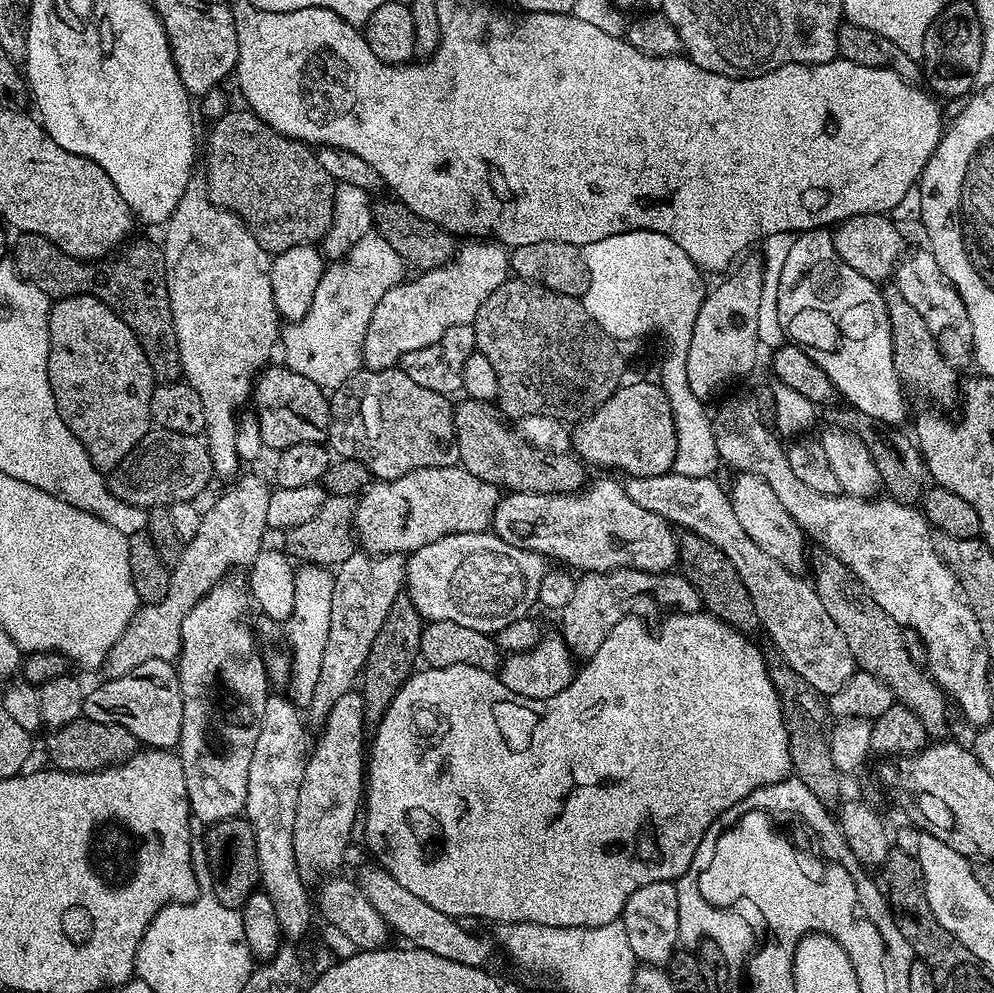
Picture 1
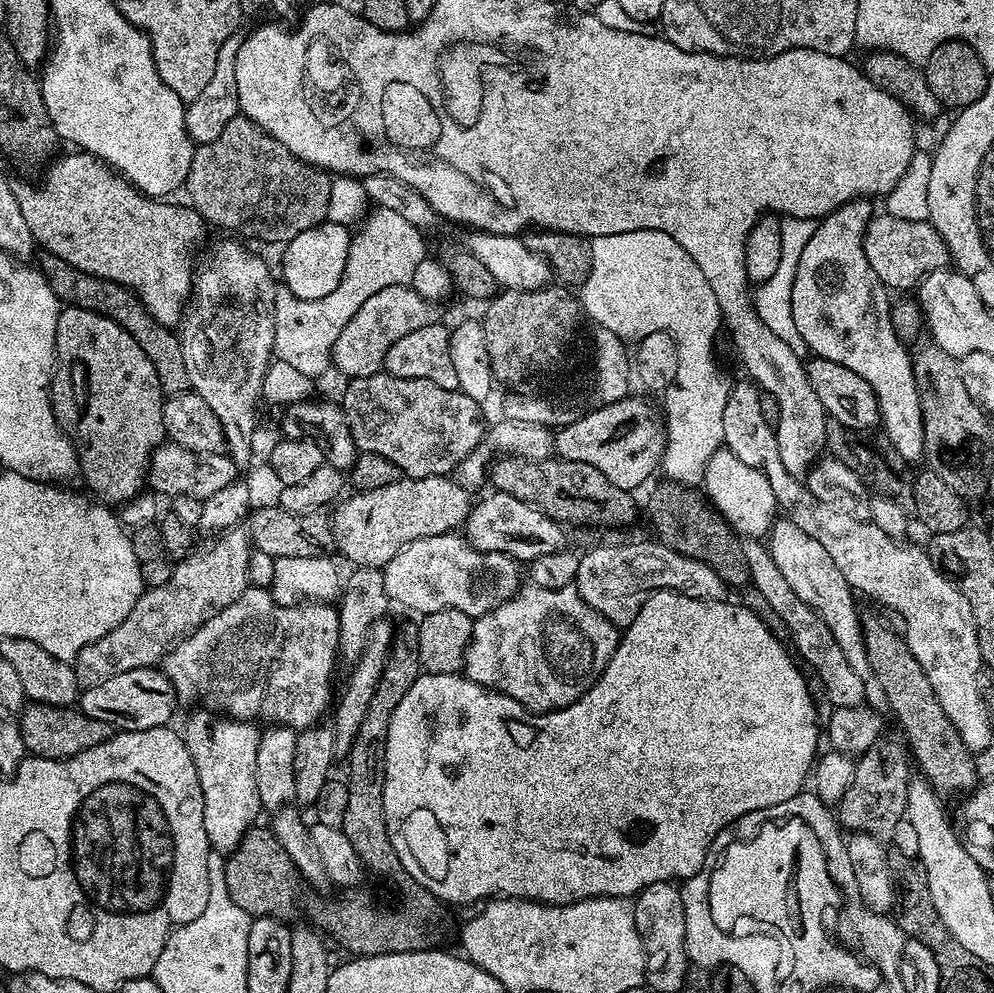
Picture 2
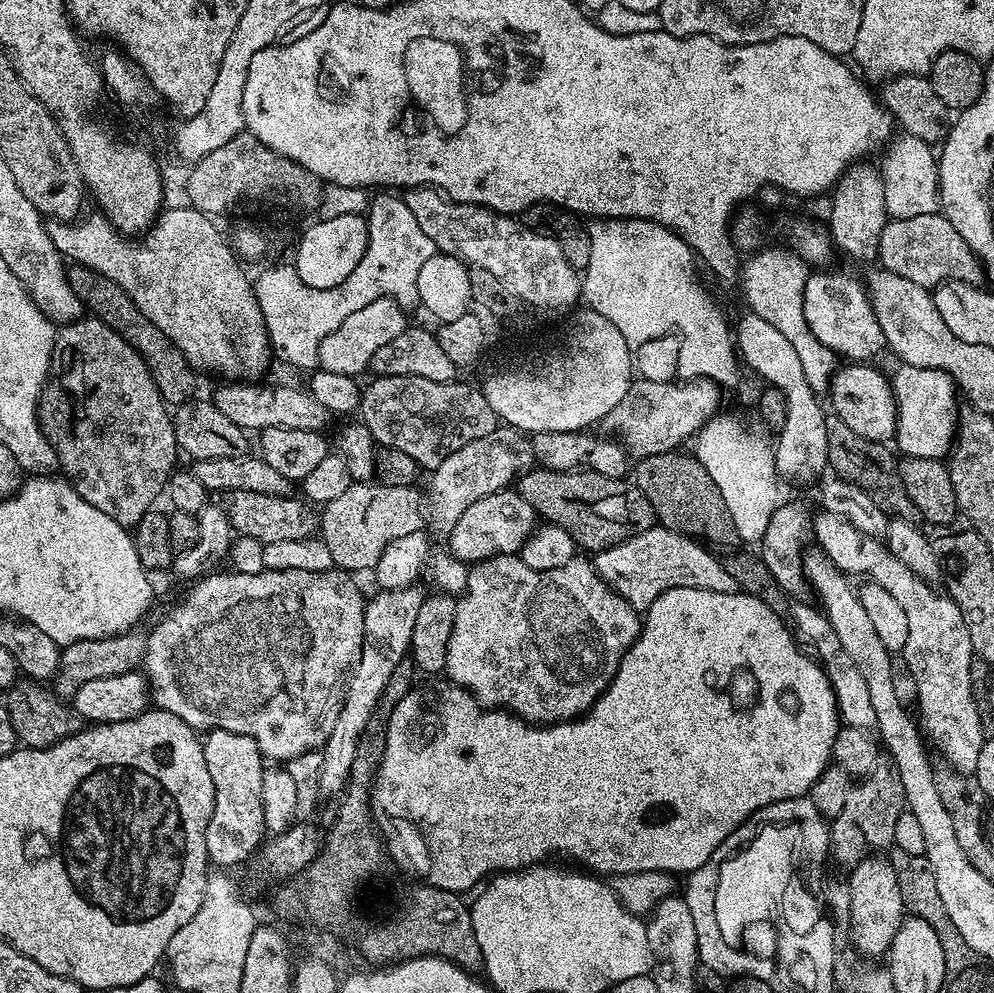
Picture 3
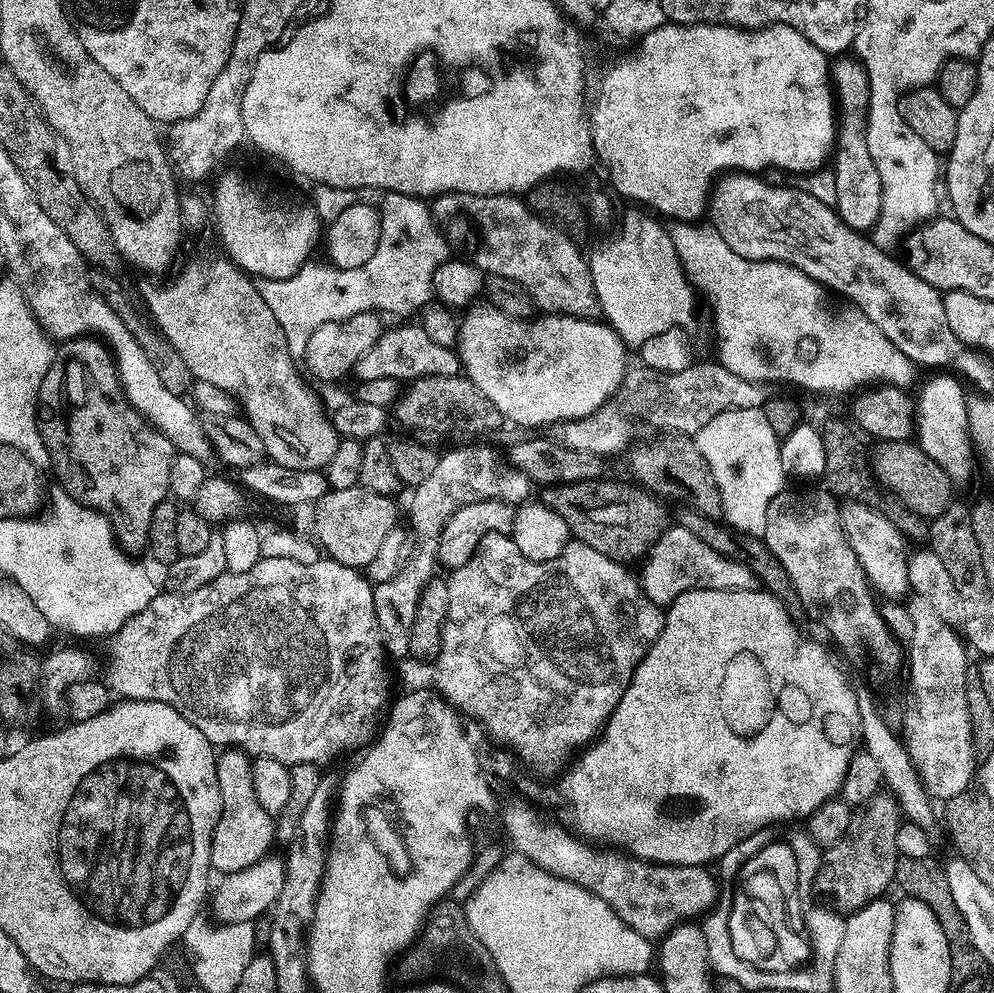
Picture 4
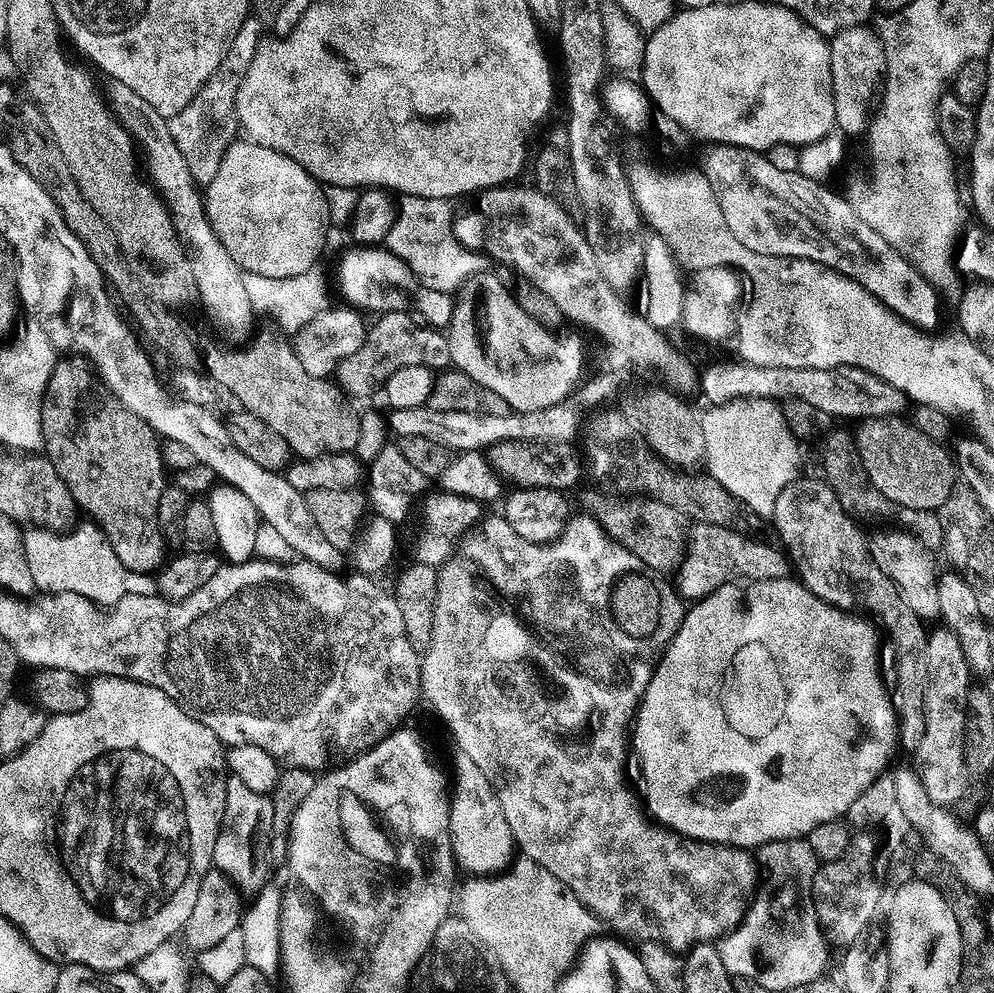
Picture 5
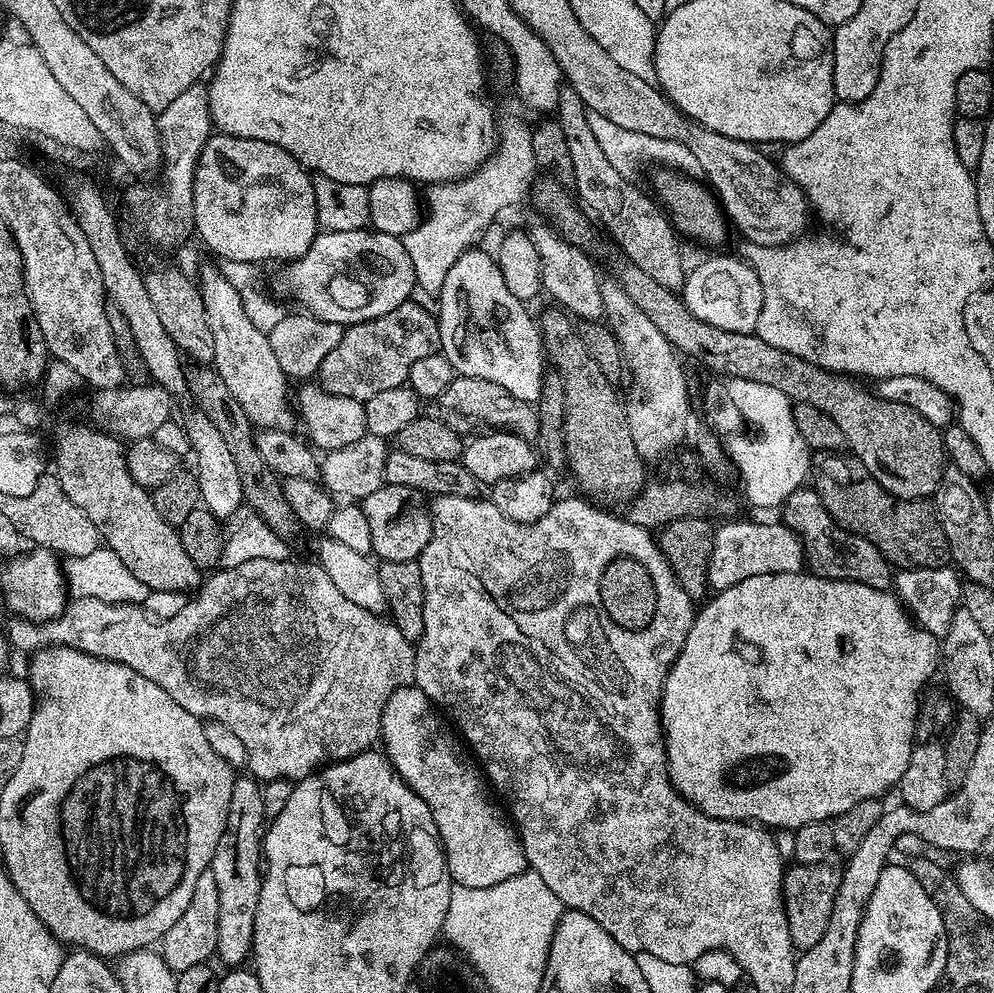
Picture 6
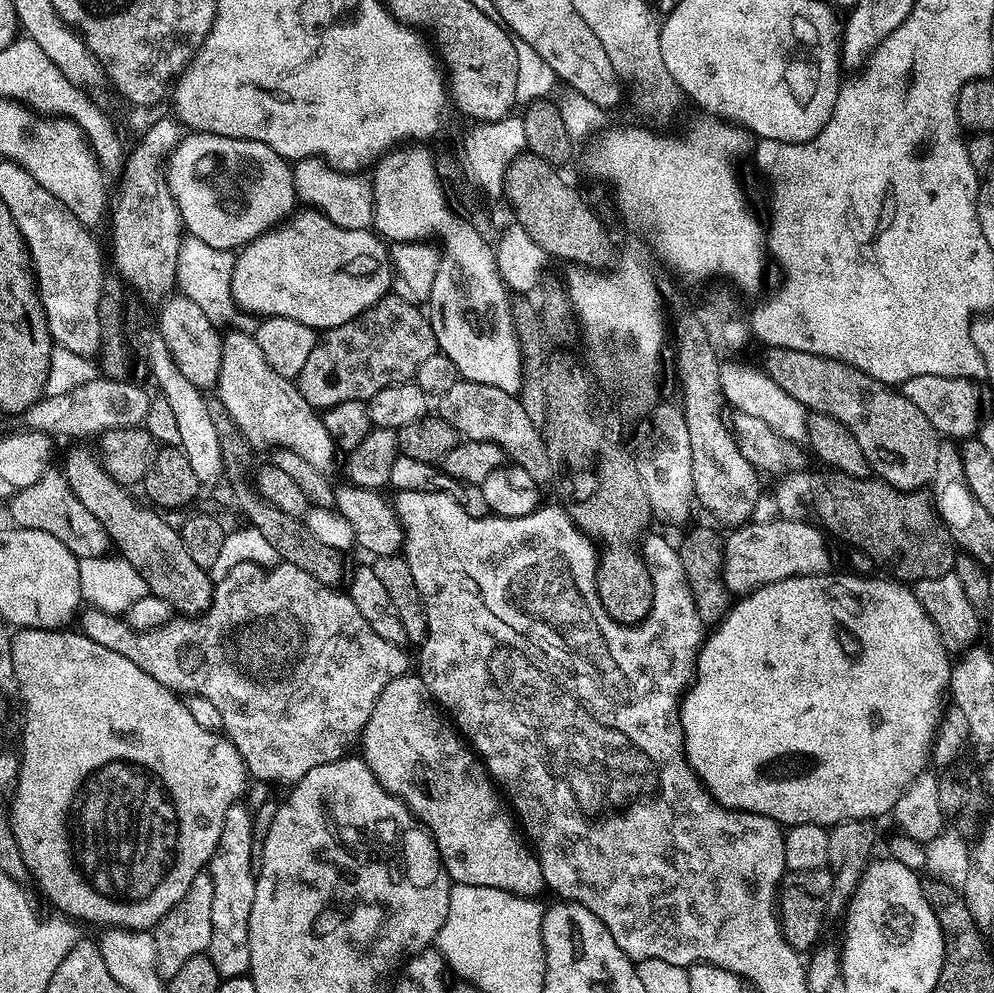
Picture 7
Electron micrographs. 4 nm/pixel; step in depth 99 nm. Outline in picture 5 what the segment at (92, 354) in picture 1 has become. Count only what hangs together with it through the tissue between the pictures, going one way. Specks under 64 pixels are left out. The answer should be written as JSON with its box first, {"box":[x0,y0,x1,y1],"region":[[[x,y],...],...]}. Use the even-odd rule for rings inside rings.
{"box":[40,358,166,573],"region":[[[60,358],[50,374],[50,382],[46,382],[40,432],[44,435],[43,455],[47,456],[54,470],[58,470],[58,478],[66,482],[66,490],[70,490],[77,509],[83,515],[85,512],[88,515],[85,517],[102,529],[114,554],[118,554],[118,562],[131,572],[155,573],[166,560],[166,534],[158,522],[158,498],[166,487],[166,480],[163,480],[166,469],[156,431],[100,383],[99,376],[85,359]]]}

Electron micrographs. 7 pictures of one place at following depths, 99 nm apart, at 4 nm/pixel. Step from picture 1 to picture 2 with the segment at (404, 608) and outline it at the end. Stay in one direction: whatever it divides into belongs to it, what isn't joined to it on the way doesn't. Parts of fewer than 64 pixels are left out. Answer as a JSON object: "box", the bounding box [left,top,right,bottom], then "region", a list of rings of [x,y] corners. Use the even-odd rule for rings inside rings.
{"box":[311,623,449,957],"region":[[[415,623],[404,624],[395,629],[382,678],[378,678],[378,686],[374,686],[370,706],[366,706],[366,714],[362,714],[362,726],[358,726],[358,734],[346,753],[348,801],[344,804],[342,821],[345,841],[354,846],[365,869],[372,871],[373,868],[378,875],[393,880],[396,883],[396,892],[400,895],[396,908],[379,908],[376,904],[367,904],[366,901],[352,896],[349,900],[338,901],[337,904],[320,904],[313,910],[311,923],[320,930],[329,928],[333,938],[353,957],[427,952],[437,947],[436,939],[443,934],[444,927],[448,924],[449,909],[444,901],[430,894],[430,890],[426,890],[405,868],[400,867],[384,817],[383,766],[390,718],[394,718],[394,709],[398,707],[398,702],[402,702],[406,690],[410,690],[410,686],[414,686],[421,675],[418,627]]]}

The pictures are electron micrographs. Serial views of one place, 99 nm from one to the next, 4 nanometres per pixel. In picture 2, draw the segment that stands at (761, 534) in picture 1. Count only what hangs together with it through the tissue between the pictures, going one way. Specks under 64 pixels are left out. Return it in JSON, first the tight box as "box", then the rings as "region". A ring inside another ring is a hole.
{"box":[766,518,889,714],"region":[[[787,518],[772,520],[771,527],[766,533],[766,547],[774,558],[774,566],[782,570],[782,578],[786,578],[790,590],[794,590],[794,594],[798,594],[798,598],[802,598],[802,602],[806,602],[806,606],[813,608],[822,618],[822,622],[826,622],[830,634],[834,634],[834,642],[838,642],[838,650],[846,654],[846,662],[850,662],[854,674],[862,678],[867,707],[881,714],[887,713],[889,709],[886,693],[882,690],[878,678],[874,676],[868,651],[864,645],[864,625],[862,612],[856,609],[857,597],[853,588],[846,582],[846,578],[842,578],[842,570],[834,566],[834,558],[826,554],[822,542],[810,538],[806,530],[798,530],[798,526],[794,526],[794,522]]]}

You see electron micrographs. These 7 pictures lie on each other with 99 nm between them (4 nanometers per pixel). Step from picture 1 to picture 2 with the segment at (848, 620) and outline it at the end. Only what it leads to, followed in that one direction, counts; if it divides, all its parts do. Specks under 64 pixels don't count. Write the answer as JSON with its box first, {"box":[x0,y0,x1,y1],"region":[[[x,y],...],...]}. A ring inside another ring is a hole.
{"box":[863,616,977,794],"region":[[[880,616],[863,617],[864,645],[870,658],[870,666],[874,676],[886,693],[888,709],[891,715],[896,715],[898,723],[904,727],[903,739],[910,749],[911,759],[918,767],[919,775],[923,776],[937,792],[964,792],[968,794],[977,787],[976,762],[973,753],[958,738],[958,732],[942,714],[942,706],[938,706],[938,698],[934,698],[934,688],[922,674],[922,666],[914,654],[910,654],[908,641],[899,631],[896,632]],[[908,739],[908,740],[907,740]]]}

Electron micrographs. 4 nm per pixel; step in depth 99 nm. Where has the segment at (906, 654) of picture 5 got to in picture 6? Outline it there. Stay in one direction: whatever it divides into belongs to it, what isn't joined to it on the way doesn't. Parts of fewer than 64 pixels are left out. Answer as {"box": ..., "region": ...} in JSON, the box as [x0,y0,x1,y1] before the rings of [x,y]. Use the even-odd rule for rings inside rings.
{"box":[782,486,894,589],"region":[[[801,486],[782,506],[782,523],[800,539],[804,547],[806,568],[813,576],[827,580],[849,580],[871,588],[891,589],[894,584],[894,569],[885,556],[870,542],[860,536],[851,536],[844,528],[839,528],[830,518],[822,498],[818,498],[816,489]]]}

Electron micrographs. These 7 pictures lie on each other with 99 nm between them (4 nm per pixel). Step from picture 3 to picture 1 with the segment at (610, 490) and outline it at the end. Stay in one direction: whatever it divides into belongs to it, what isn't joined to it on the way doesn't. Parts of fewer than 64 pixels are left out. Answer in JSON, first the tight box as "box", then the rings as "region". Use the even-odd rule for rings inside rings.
{"box":[452,399,586,494],"region":[[[461,399],[461,404],[455,405],[452,417],[454,418],[454,430],[458,438],[458,454],[460,455],[458,464],[459,467],[465,468],[470,474],[474,474],[474,478],[482,478],[482,482],[490,482],[496,485],[501,490],[508,492],[533,492],[534,494],[554,494],[555,492],[579,492],[585,487],[586,479],[584,480],[585,465],[581,463],[575,455],[572,454],[554,454],[550,450],[538,450],[538,446],[530,446],[530,442],[526,442],[520,436],[519,431],[501,413],[498,411],[497,405],[490,400],[469,400]]]}

